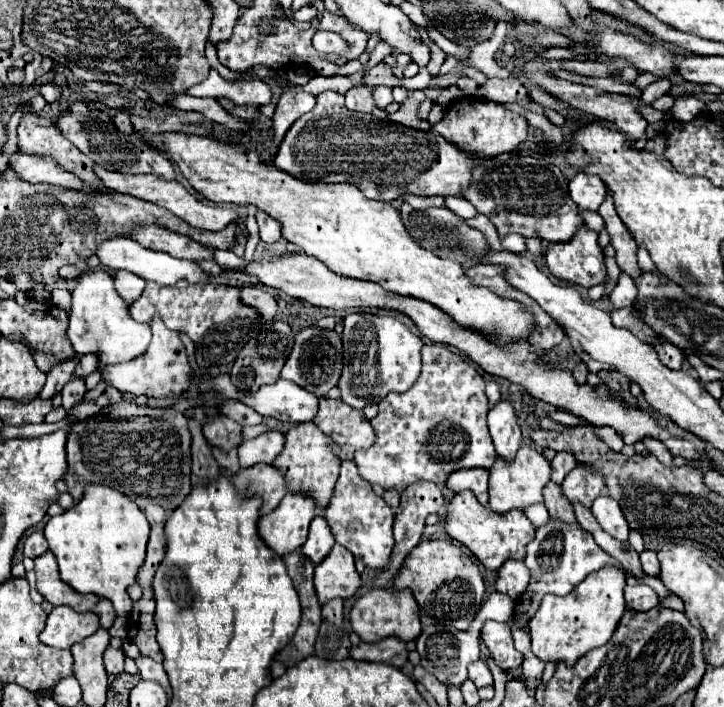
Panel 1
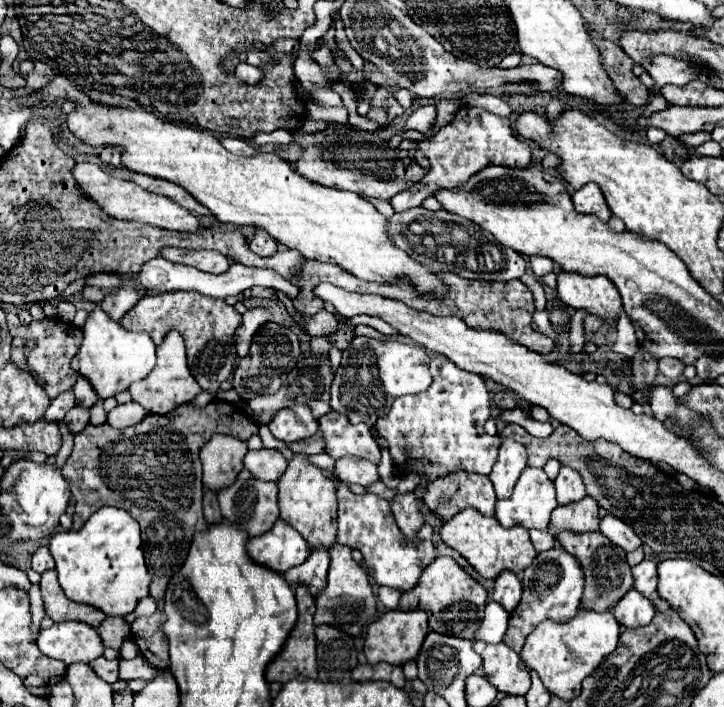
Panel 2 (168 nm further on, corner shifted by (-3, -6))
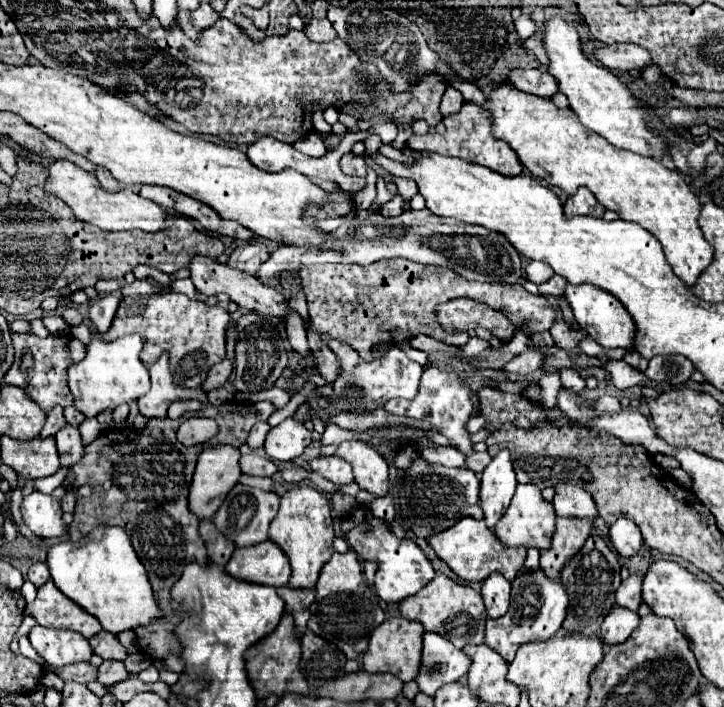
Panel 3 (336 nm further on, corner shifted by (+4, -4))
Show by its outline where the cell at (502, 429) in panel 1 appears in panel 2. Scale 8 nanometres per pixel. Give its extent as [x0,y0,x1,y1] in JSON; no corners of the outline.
[490,438,526,500]

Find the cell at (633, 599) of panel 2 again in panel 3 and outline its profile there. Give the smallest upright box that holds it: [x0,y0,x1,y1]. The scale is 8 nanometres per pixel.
[601,606,639,646]

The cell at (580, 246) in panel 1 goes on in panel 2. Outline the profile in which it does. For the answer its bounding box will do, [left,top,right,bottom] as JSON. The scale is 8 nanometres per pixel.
[558,272,622,326]

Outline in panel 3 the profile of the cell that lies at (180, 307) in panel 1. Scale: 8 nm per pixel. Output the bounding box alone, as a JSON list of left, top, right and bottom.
[103,294,229,388]

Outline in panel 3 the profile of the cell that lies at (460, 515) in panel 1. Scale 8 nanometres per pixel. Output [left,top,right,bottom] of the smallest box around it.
[429,516,525,582]

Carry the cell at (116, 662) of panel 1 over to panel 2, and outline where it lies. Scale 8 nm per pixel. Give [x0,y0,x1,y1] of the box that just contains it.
[90,656,118,684]

